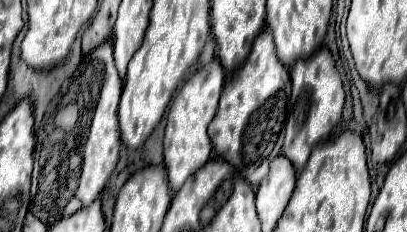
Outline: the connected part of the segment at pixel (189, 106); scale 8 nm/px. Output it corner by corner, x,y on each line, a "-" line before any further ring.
212,60
208,66
200,68
174,96
170,108
168,108
168,124
164,134
164,164
166,164
166,176
170,184
170,192
176,194
186,178
194,176
196,170
200,170
210,158
212,158
212,142
208,136
208,124
212,122
218,98
222,94
226,74
218,60

